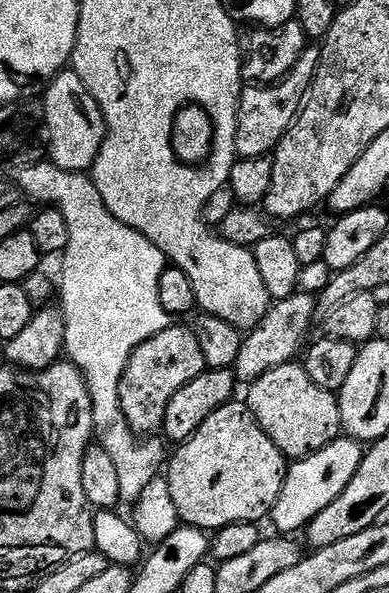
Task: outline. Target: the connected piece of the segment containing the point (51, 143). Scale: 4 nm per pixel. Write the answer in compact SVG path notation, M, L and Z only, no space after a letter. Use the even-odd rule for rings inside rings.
M65 68L47 83L43 98L42 134L46 139L47 161L63 170L91 171L106 133L104 117L94 96L86 88L86 84L82 84L75 70Z

